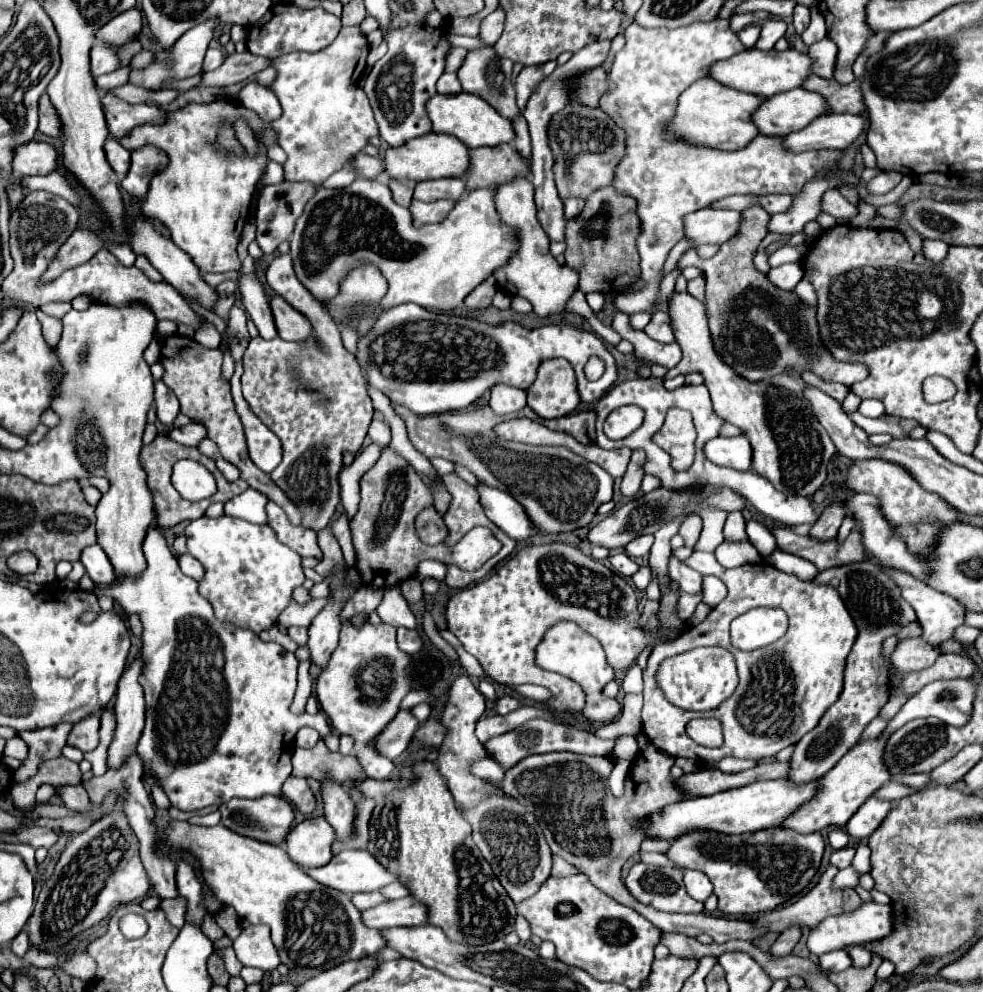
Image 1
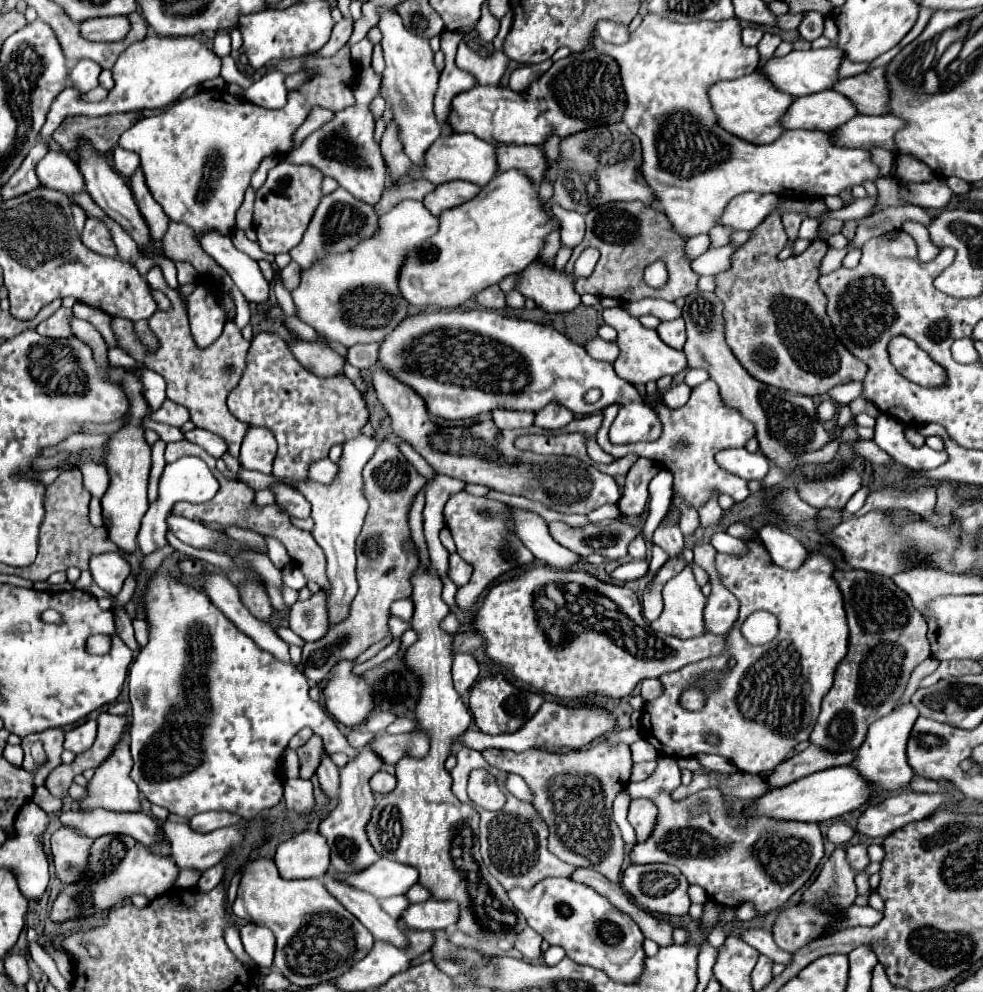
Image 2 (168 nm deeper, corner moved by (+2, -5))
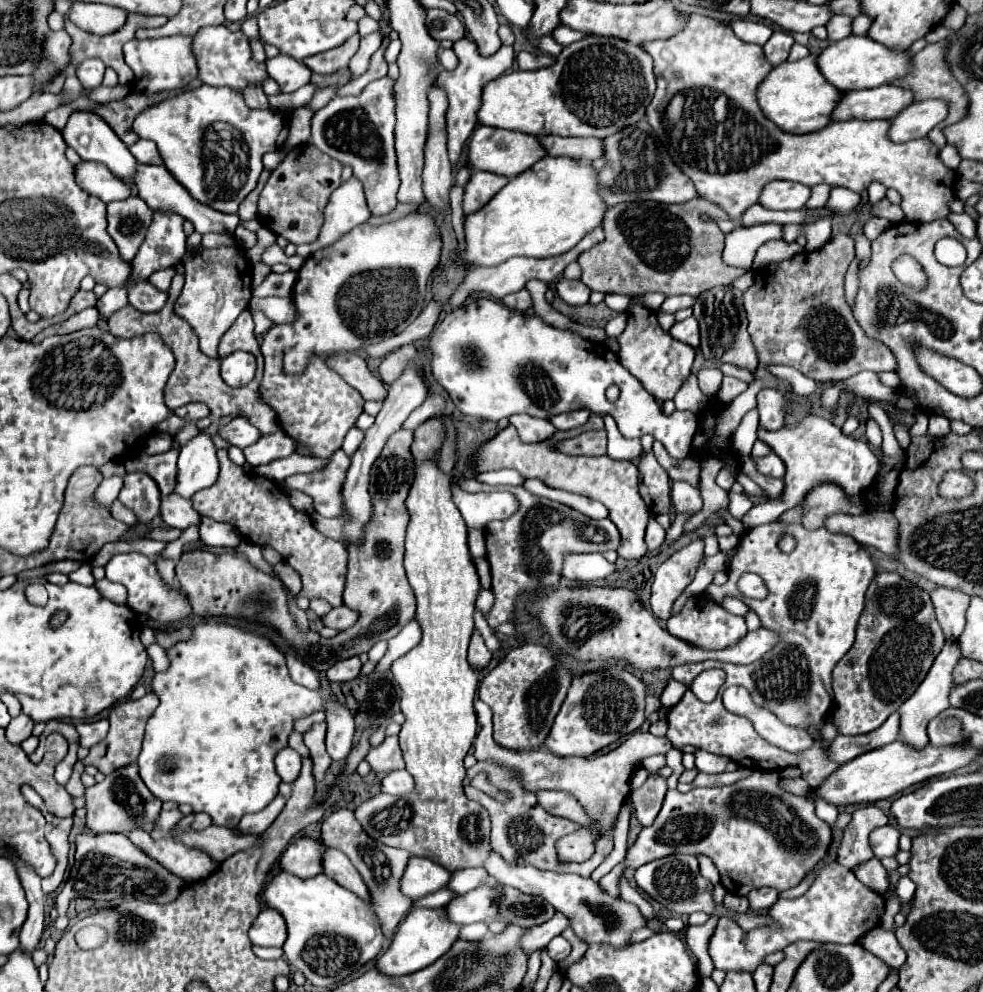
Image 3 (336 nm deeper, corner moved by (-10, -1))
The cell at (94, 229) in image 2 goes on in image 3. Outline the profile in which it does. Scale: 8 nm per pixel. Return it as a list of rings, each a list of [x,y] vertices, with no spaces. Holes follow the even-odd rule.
[[[138,197],[108,203],[108,233],[124,261],[130,261],[142,245],[152,223],[152,209]]]

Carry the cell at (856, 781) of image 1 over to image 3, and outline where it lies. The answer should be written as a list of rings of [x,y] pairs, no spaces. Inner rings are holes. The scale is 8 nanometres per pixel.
[[[946,641],[944,649],[940,651],[940,655],[936,657],[932,669],[928,671],[926,679],[920,683],[920,687],[916,689],[916,693],[904,701],[898,709],[900,713],[900,739],[916,749],[922,749],[926,743],[928,743],[928,735],[926,735],[926,725],[930,719],[934,719],[934,715],[942,713],[944,709],[950,707],[950,689],[956,685],[954,683],[954,667],[958,665],[958,661],[962,659],[962,653],[960,653],[960,645],[956,641]]]

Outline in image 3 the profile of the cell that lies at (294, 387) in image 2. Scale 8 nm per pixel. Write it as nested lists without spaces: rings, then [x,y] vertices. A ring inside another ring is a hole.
[[[275,324],[264,335],[262,355],[266,369],[260,385],[262,399],[276,411],[282,429],[294,439],[294,443],[310,447],[316,457],[330,457],[342,447],[344,435],[364,411],[364,399],[336,371],[332,371],[322,357],[312,357],[302,375],[286,375],[282,371],[282,359],[288,345],[294,345],[294,329],[290,324]]]

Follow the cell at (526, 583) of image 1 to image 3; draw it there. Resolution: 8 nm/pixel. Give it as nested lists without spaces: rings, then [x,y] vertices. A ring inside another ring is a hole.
[[[560,587],[552,595],[546,595],[546,597],[538,593],[536,599],[538,601],[530,607],[530,611],[534,611],[542,619],[552,641],[582,663],[624,659],[624,661],[630,661],[640,671],[668,669],[668,667],[676,667],[682,663],[698,663],[706,659],[748,665],[764,657],[764,653],[768,653],[774,645],[778,645],[778,633],[762,627],[758,631],[748,633],[734,647],[728,647],[722,651],[696,649],[690,643],[676,639],[668,631],[664,631],[658,625],[658,619],[642,607],[636,593],[628,589]]]

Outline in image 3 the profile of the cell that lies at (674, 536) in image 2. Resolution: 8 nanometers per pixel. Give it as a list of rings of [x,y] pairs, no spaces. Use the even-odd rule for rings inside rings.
[[[678,481],[672,485],[672,505],[676,513],[686,511],[700,511],[702,509],[702,497],[700,489],[696,485],[690,485],[686,481]]]

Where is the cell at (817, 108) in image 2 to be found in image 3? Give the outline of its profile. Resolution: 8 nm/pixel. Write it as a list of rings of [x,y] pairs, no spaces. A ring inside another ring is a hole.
[[[880,85],[864,91],[848,91],[834,111],[834,121],[846,119],[892,119],[906,105],[914,103],[914,93],[896,85]]]

